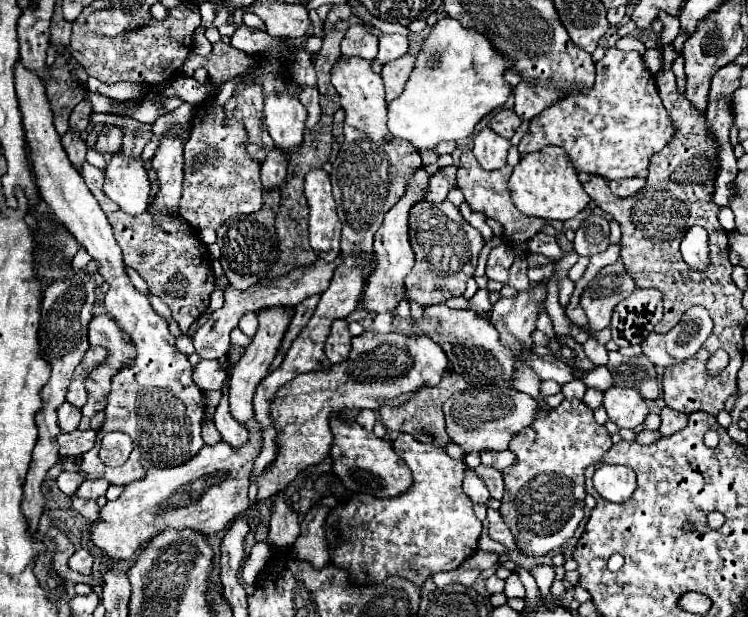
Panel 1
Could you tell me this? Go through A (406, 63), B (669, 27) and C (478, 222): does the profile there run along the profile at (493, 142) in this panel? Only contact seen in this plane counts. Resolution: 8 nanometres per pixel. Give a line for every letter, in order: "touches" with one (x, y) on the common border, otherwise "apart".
A: apart
B: apart
C: apart

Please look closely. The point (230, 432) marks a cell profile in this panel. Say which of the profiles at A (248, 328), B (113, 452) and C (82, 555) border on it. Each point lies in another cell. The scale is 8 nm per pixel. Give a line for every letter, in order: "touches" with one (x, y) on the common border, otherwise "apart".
A: apart
B: apart
C: apart

